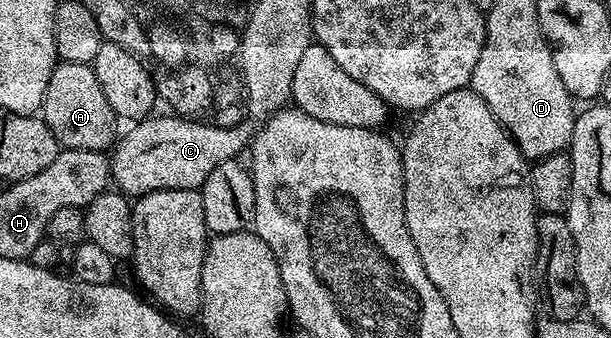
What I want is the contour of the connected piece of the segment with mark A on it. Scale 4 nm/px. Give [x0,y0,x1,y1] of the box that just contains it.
[43,61,119,151]

